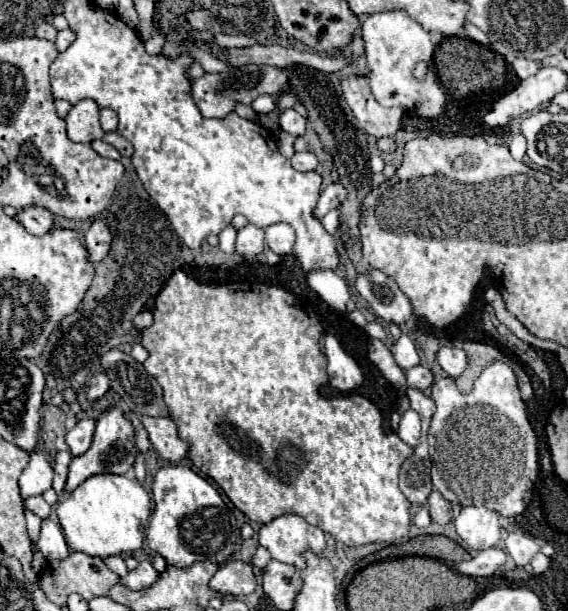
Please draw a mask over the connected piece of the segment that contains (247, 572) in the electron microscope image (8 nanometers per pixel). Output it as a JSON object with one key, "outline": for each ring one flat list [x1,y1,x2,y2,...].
{"outline":[[231,559,217,569,217,573,209,581,209,585,217,593,249,595,257,587,257,581,255,581,255,575,253,575,253,565,245,563,245,561]]}

